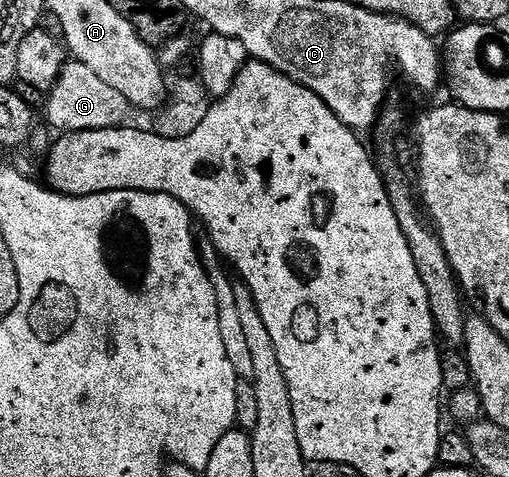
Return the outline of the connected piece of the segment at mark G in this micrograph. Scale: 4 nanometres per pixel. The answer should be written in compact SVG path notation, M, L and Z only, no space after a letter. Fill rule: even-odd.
M76 62L66 63L61 76L49 89L43 107L44 119L49 127L61 134L115 128L126 123L128 112L131 112L131 106L119 90L107 86L107 82L97 77L88 66Z

